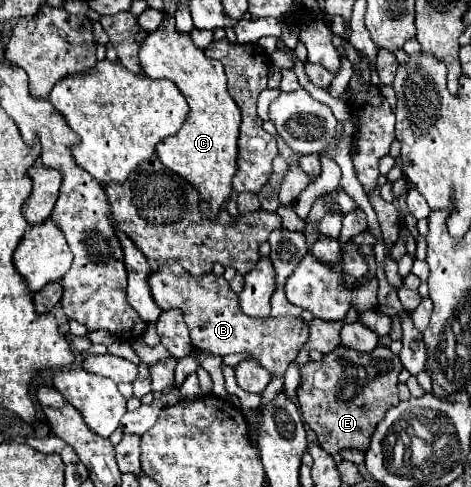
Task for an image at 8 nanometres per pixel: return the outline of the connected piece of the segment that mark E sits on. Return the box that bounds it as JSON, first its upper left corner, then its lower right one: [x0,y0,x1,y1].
[298,345,402,455]

